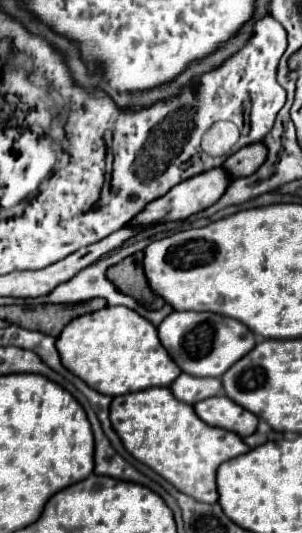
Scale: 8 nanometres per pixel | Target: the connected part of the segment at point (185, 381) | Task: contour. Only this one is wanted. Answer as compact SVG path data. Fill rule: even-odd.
M182 373L172 385L170 391L174 393L176 399L188 403L188 405L196 405L198 401L204 401L208 397L214 397L222 391L222 381L214 379L214 377L194 377L188 373Z

